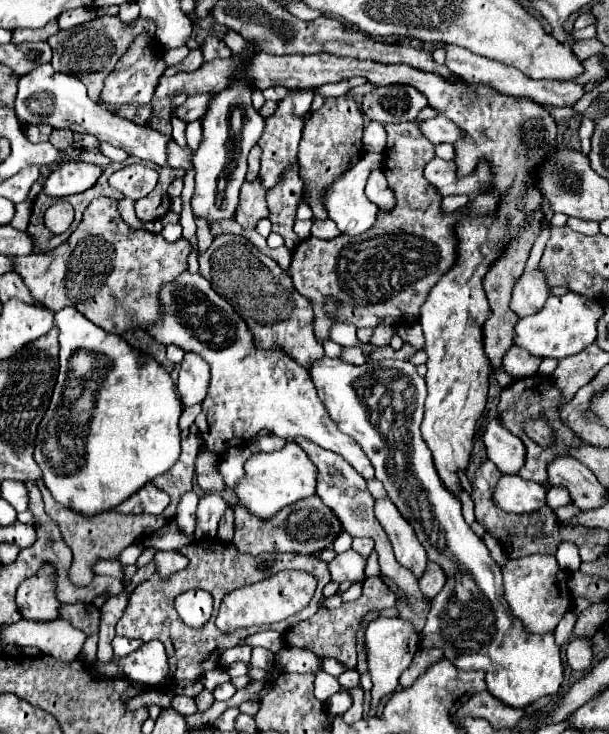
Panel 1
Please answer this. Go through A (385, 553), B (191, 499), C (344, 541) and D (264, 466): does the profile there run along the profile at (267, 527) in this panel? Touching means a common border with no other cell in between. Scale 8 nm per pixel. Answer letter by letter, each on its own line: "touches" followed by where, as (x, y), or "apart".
A: touches (330, 509)
B: apart
C: touches (336, 537)
D: touches (276, 512)

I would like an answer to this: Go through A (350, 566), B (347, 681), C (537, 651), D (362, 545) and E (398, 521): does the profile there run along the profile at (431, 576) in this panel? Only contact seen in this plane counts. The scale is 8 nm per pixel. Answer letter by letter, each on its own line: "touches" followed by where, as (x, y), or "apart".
A: apart
B: apart
C: touches (444, 575)
D: apart
E: touches (424, 569)

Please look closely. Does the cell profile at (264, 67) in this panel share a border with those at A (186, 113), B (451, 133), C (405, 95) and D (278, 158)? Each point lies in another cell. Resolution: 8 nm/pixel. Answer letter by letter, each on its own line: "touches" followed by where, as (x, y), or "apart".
A: touches (200, 93)
B: touches (454, 125)
C: touches (408, 85)
D: touches (304, 88)

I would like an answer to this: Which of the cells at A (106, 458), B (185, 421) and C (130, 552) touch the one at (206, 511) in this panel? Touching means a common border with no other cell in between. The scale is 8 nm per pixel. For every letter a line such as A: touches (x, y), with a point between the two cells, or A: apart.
A: apart
B: apart
C: apart

